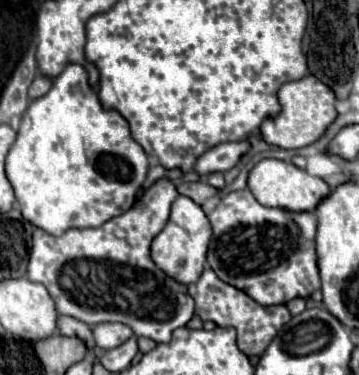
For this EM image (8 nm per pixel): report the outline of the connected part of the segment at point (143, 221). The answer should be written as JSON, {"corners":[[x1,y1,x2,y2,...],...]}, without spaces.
{"corners":[[158,179,146,191,142,191,134,207,96,229,68,229,60,237,48,235,42,229,34,231,34,243,28,263,28,279,42,283,56,303,60,315,68,315,84,321,86,325,98,325,106,321,116,321,132,327,134,335,148,337,156,343,168,343,172,331,184,327,194,315,194,299,188,295,186,285,174,281,164,271,160,271,150,257,150,243,154,235,166,225,170,215,170,205,178,197,176,187,168,179]]}

